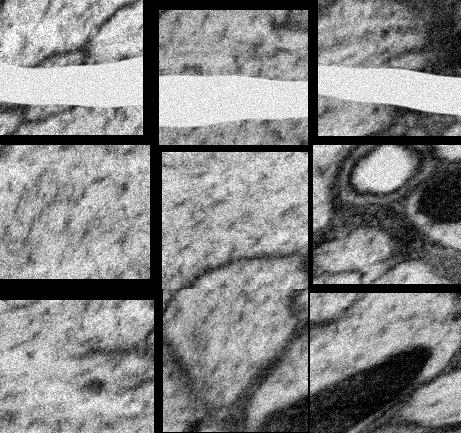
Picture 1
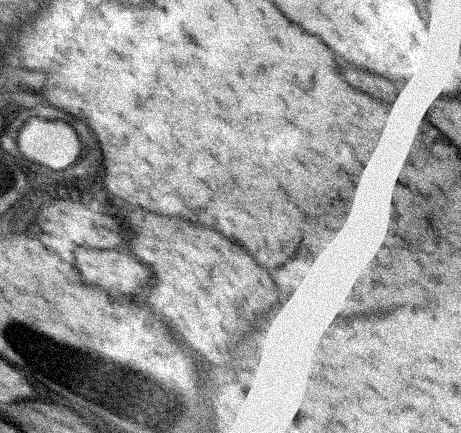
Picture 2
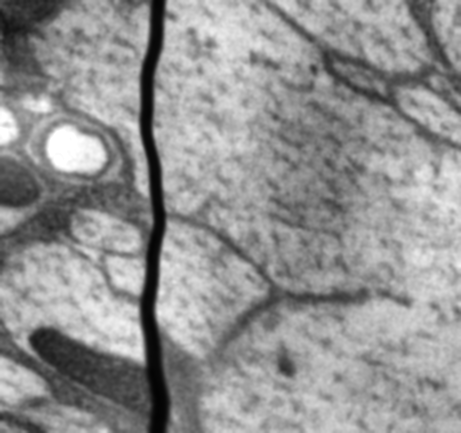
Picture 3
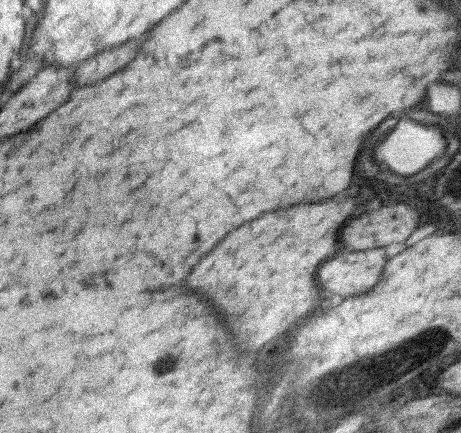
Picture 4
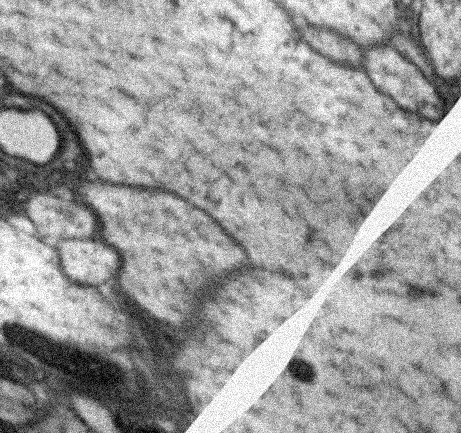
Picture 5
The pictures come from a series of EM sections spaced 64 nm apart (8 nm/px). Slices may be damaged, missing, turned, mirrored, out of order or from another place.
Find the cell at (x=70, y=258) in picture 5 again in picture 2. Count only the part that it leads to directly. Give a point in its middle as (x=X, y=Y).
(x=115, y=270)

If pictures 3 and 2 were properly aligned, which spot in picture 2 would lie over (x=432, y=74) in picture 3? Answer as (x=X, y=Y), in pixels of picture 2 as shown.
(x=455, y=81)

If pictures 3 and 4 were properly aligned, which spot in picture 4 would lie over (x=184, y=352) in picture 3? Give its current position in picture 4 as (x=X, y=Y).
(x=256, y=354)

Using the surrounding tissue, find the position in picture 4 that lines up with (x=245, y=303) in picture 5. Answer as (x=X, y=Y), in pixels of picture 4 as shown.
(x=203, y=312)

